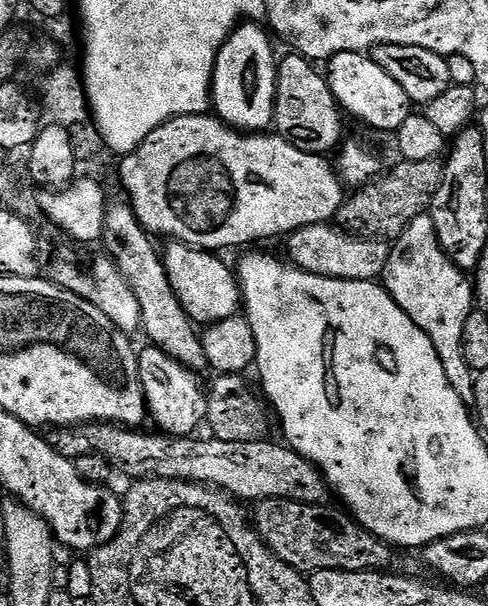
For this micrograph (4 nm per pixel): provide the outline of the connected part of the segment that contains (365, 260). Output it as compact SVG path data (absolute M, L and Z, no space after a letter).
M332 223L303 226L289 233L284 244L289 251L288 263L294 268L301 268L305 272L319 274L325 278L335 278L346 284L380 281L387 270L391 249L390 241L352 236L350 232L342 232Z

